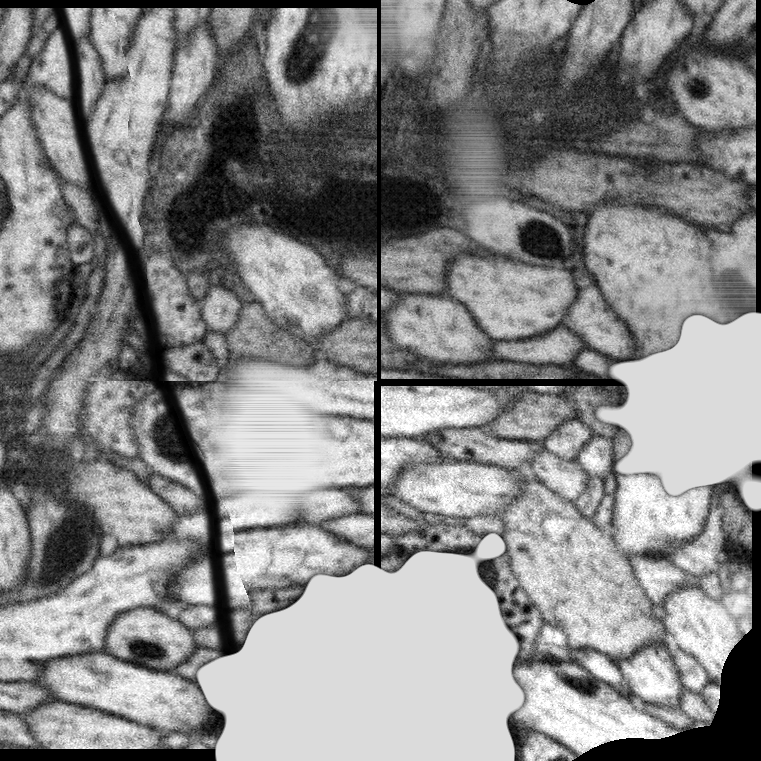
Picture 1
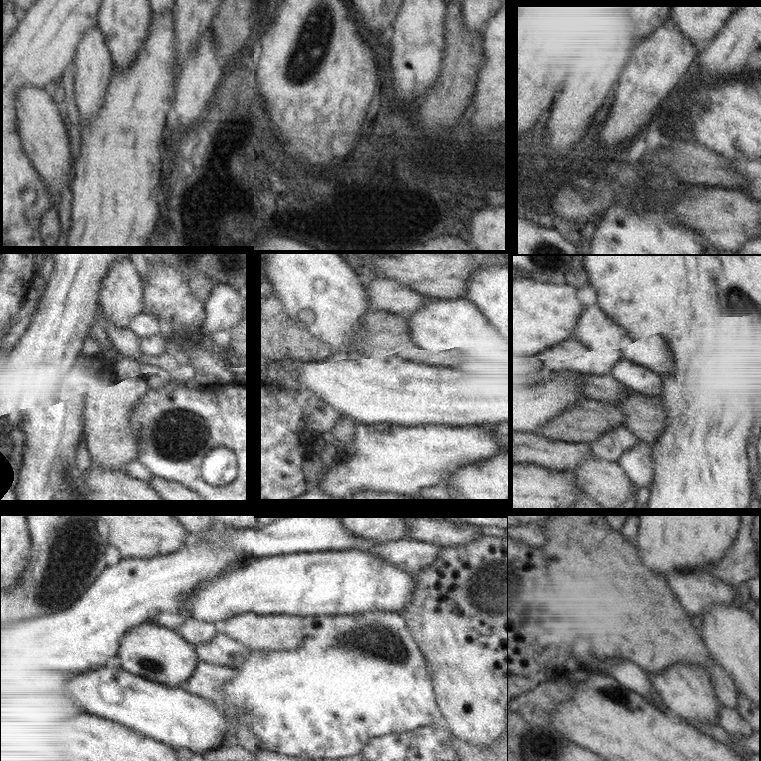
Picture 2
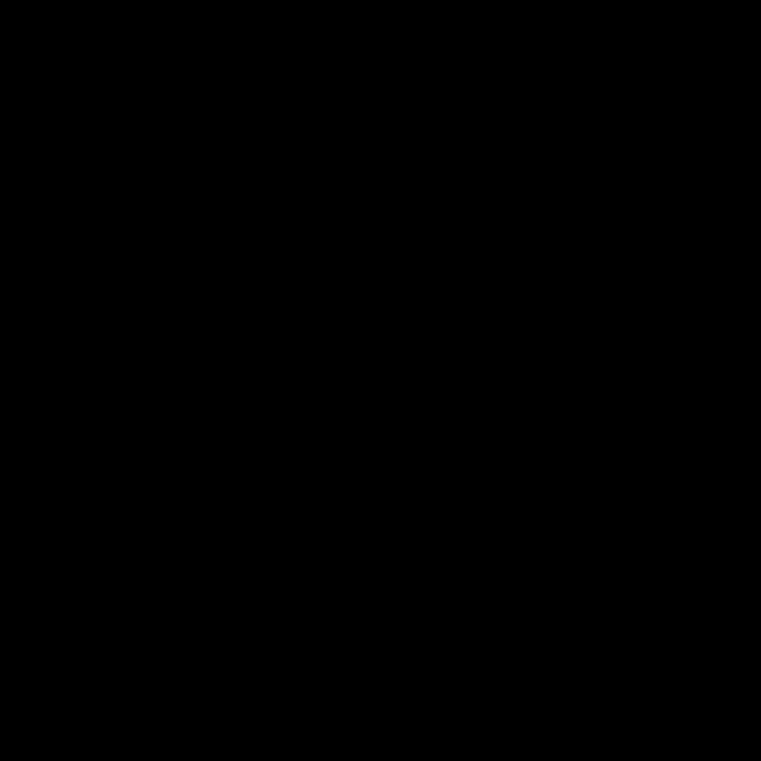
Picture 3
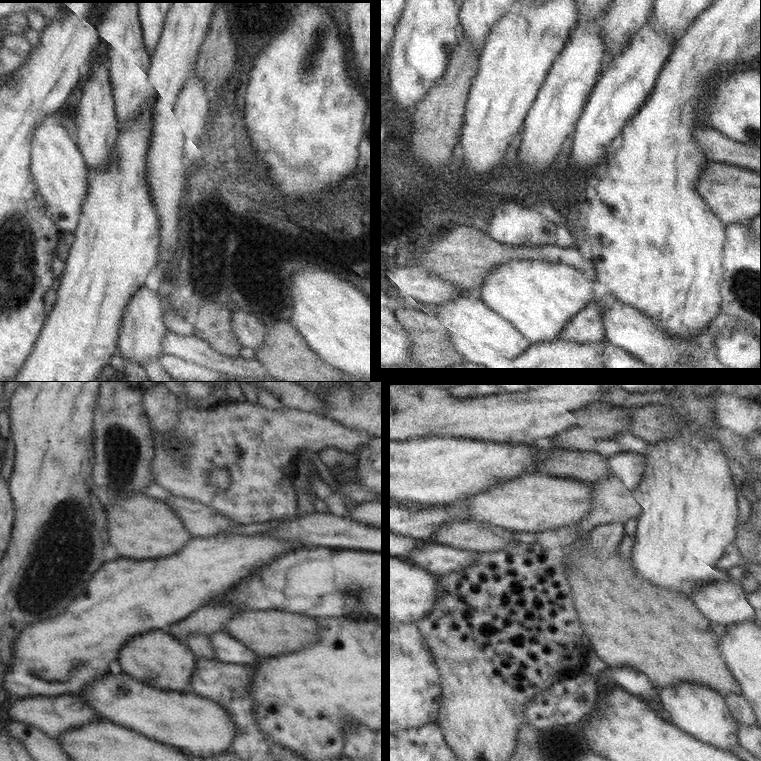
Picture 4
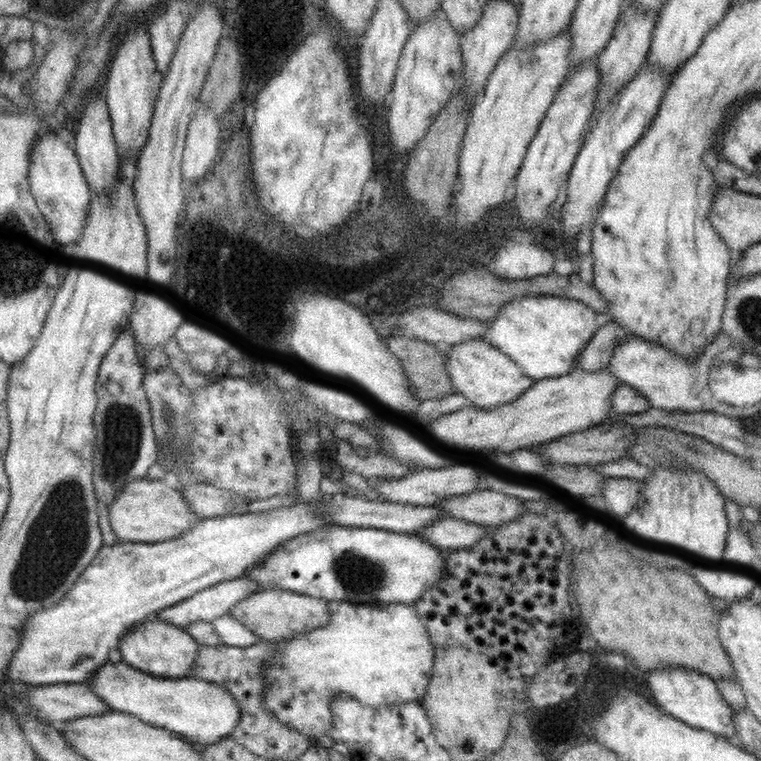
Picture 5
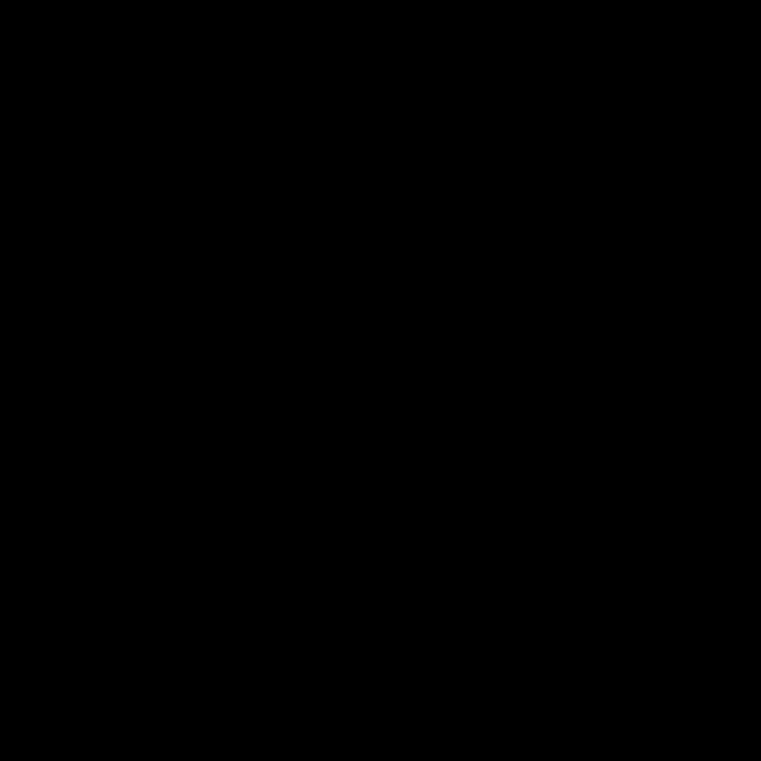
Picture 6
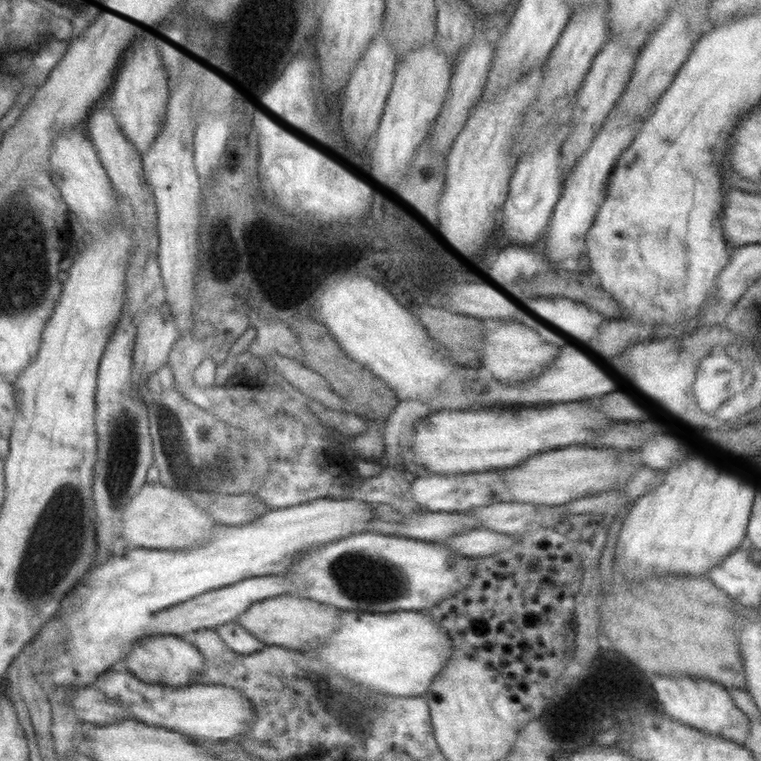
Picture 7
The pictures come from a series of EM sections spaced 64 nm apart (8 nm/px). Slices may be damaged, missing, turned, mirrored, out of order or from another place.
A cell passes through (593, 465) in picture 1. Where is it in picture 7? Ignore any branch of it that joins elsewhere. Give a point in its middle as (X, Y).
(664, 452)

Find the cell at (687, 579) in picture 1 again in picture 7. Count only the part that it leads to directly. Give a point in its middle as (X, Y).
(748, 583)

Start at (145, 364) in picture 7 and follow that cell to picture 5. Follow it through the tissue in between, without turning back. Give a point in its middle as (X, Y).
(157, 312)

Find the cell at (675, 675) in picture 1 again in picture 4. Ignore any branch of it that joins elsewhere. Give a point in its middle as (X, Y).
(701, 713)

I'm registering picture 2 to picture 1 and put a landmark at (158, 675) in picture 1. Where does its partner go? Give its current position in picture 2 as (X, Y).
(161, 688)

